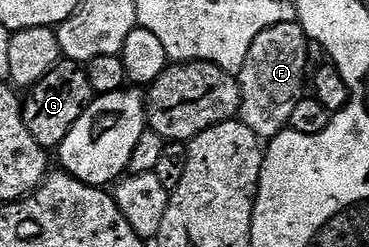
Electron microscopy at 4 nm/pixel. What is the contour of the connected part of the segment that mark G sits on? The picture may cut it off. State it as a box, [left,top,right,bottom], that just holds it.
[22,61,91,149]

